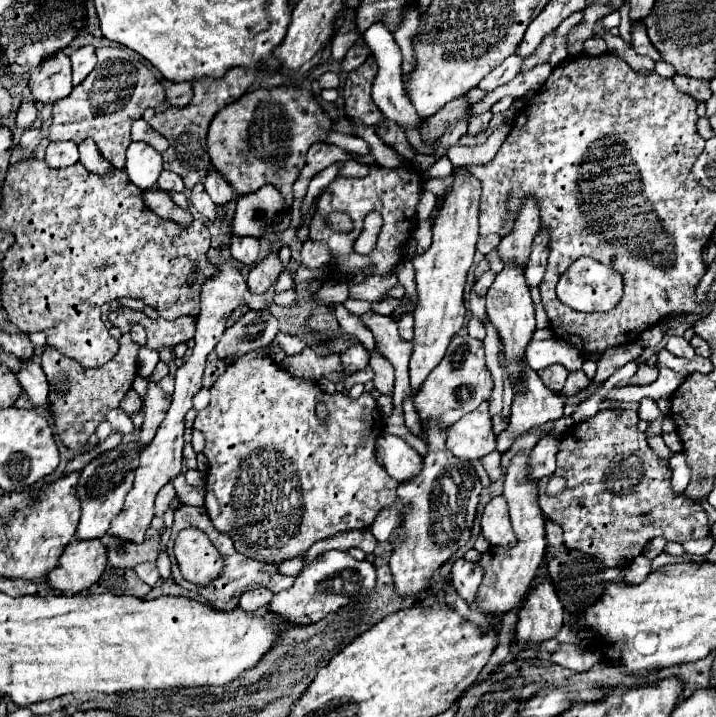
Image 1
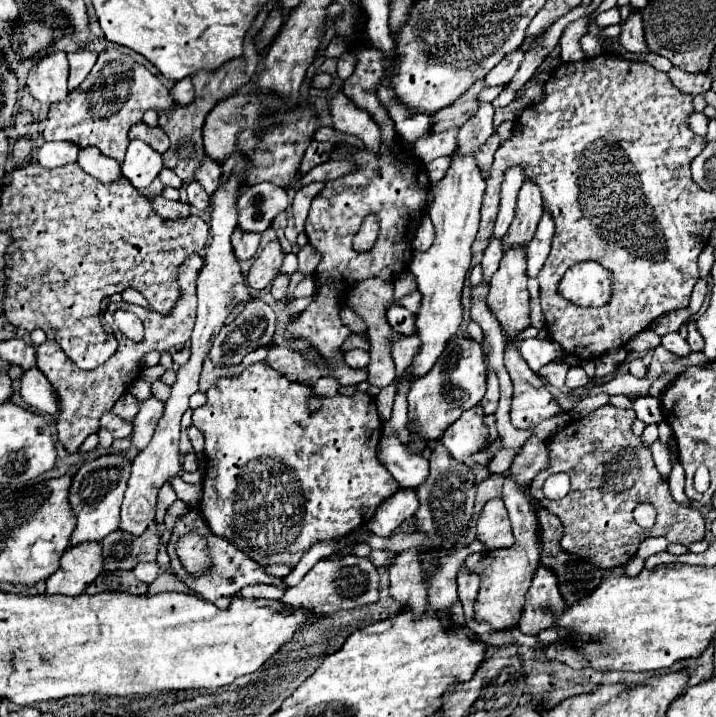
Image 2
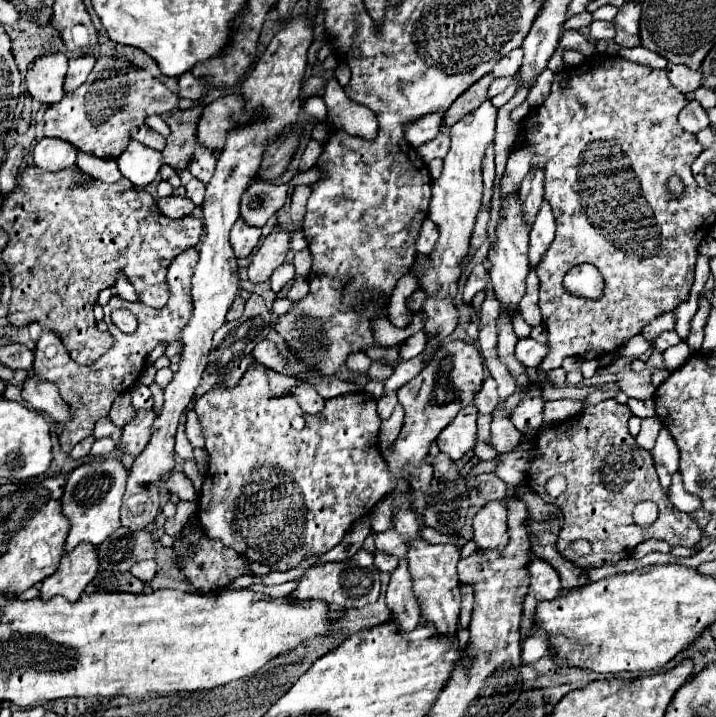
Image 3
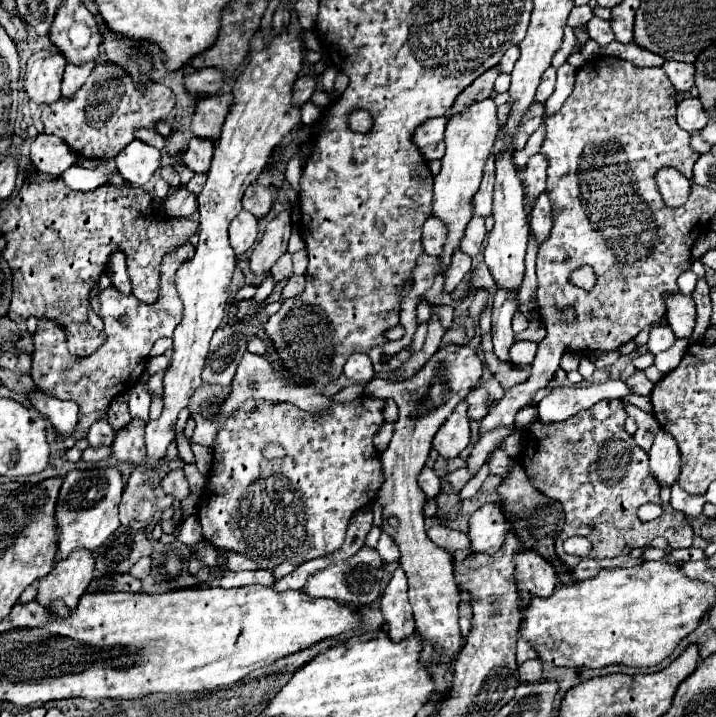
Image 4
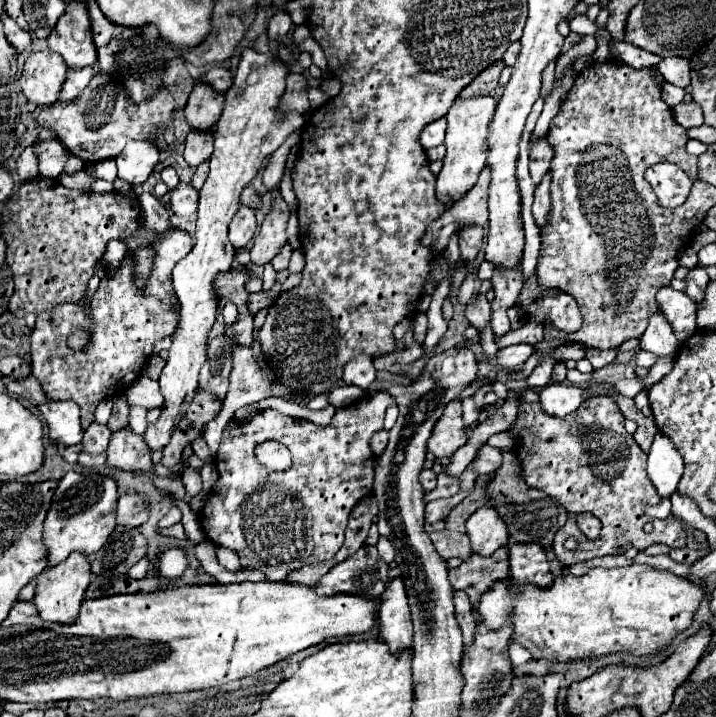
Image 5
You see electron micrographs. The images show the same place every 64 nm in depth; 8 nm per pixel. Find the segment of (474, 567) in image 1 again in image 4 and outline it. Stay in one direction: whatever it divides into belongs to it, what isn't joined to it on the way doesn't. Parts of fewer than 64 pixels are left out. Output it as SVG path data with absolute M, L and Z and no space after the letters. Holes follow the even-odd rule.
M462 592L462 602L460 602L460 630L462 636L468 636L468 628L472 622L472 606L470 606L470 594Z

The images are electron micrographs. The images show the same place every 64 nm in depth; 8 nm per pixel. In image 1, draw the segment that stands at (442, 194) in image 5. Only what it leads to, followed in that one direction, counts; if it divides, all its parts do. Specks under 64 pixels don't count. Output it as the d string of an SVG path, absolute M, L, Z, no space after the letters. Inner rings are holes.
M486 112L486 114L482 114L482 116L474 116L474 118L470 118L468 134L472 134L472 136L478 136L478 134L482 134L482 132L488 128L488 122L490 122L490 118L492 118L492 112ZM460 170L432 228L432 248L422 256L412 258L418 288L418 306L414 310L414 340L412 340L414 352L410 356L412 392L418 392L422 382L426 382L428 374L442 362L452 336L462 328L466 314L462 294L478 240L478 202L480 202L478 180L472 178L468 172Z

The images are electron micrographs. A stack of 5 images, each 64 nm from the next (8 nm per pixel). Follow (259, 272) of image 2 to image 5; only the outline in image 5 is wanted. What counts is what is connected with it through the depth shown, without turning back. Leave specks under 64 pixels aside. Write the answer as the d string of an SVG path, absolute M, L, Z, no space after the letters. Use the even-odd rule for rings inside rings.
M278 198L274 210L266 216L264 224L260 226L258 236L254 238L254 246L250 250L254 264L264 266L264 264L272 262L272 258L282 250L282 246L288 240L288 236L286 236L288 216L290 216L290 210L288 210L286 202L282 198Z

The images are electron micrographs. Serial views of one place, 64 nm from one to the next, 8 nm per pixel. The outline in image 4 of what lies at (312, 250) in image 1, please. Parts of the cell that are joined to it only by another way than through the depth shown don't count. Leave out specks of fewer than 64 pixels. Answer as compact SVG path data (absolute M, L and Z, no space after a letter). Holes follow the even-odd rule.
M300 250L300 252L292 254L292 260L294 260L294 274L304 274L306 266L308 266L308 252Z

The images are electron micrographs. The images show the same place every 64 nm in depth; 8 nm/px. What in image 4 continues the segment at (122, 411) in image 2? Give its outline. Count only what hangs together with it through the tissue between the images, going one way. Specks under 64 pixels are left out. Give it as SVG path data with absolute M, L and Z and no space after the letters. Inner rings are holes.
M120 394L112 400L110 410L108 410L108 422L114 430L120 430L122 426L126 426L130 422L130 412L128 412L128 396Z

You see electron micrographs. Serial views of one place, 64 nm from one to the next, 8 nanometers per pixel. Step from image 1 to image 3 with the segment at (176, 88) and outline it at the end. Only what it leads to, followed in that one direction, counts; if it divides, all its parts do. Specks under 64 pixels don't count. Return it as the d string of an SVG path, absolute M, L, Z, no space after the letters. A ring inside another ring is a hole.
M186 72L178 80L178 94L180 94L180 98L198 100L200 96L206 94L206 86L202 86L202 82L198 82L198 78L194 78L190 72Z

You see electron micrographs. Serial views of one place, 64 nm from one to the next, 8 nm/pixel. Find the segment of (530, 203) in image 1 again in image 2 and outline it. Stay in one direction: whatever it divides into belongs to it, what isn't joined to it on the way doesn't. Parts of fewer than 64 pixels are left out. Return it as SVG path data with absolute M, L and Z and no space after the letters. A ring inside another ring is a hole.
M524 182L518 194L518 204L516 204L516 216L502 238L504 250L514 248L514 246L526 246L538 228L538 222L542 218L542 198L538 194L538 186L532 182Z

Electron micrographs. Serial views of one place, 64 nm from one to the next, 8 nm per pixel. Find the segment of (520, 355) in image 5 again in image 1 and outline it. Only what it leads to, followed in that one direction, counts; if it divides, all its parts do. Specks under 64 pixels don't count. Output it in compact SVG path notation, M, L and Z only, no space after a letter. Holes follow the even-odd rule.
M560 338L532 340L526 348L526 362L536 372L552 364L562 364L568 372L576 372L584 364L584 356L580 360L580 354L582 352L570 346L570 342L562 342Z

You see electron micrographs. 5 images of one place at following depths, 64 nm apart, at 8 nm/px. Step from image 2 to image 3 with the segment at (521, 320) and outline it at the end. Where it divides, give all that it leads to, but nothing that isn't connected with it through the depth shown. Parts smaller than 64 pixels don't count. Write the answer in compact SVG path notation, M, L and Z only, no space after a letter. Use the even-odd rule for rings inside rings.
M510 196L502 200L502 222L496 230L498 244L488 252L488 258L492 262L492 288L494 294L502 306L504 312L516 314L520 312L520 300L526 292L526 276L528 276L528 226L522 222L522 206L518 202L518 196Z

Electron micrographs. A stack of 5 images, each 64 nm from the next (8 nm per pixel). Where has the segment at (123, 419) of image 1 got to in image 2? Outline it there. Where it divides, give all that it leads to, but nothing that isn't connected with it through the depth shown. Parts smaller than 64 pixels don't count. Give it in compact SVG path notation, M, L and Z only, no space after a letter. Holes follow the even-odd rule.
M106 412L100 420L100 426L106 426L114 438L126 438L132 434L132 422L130 420L122 420L120 416Z

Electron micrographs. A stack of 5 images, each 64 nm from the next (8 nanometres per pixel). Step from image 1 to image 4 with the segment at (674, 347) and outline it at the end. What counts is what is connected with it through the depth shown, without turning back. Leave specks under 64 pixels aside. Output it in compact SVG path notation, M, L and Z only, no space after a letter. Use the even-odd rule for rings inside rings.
M668 324L654 326L654 328L652 328L652 334L650 334L650 340L648 340L648 350L650 350L652 354L660 354L660 352L668 350L674 342L676 342L676 336L674 336L674 332L668 328Z

